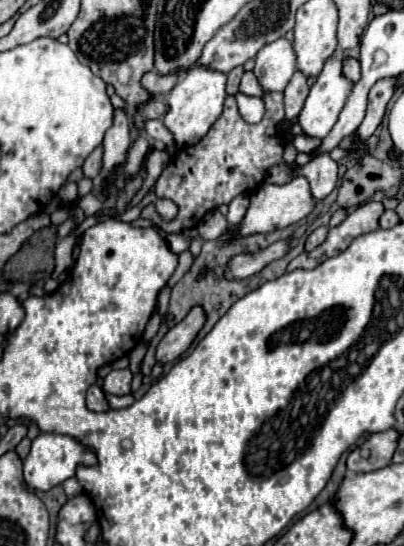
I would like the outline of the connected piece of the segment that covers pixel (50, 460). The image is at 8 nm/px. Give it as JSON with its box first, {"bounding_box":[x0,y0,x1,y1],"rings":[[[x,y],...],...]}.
{"bounding_box":[23,433,95,493],"rings":[[[39,433],[33,443],[29,455],[23,459],[23,479],[25,487],[39,493],[39,491],[49,491],[55,485],[61,485],[65,479],[75,477],[77,465],[93,465],[95,455],[87,449],[83,449],[81,443],[77,443],[69,435],[53,435],[53,433]]]}

